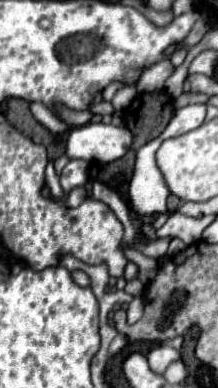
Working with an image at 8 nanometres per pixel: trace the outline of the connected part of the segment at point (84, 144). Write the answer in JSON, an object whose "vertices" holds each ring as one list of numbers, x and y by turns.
{"vertices":[[90,122,68,132,66,154,86,162,114,162,120,160,132,146,132,132,114,124]]}

